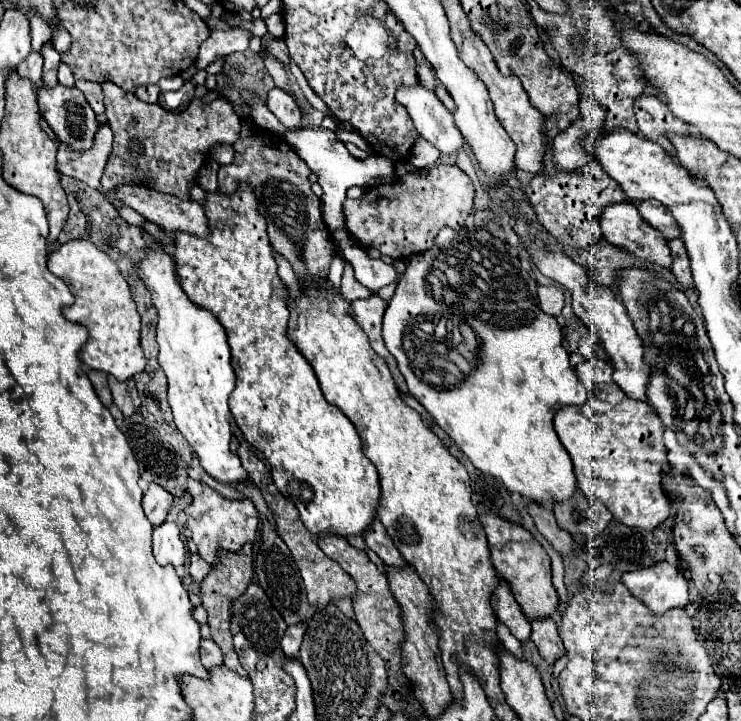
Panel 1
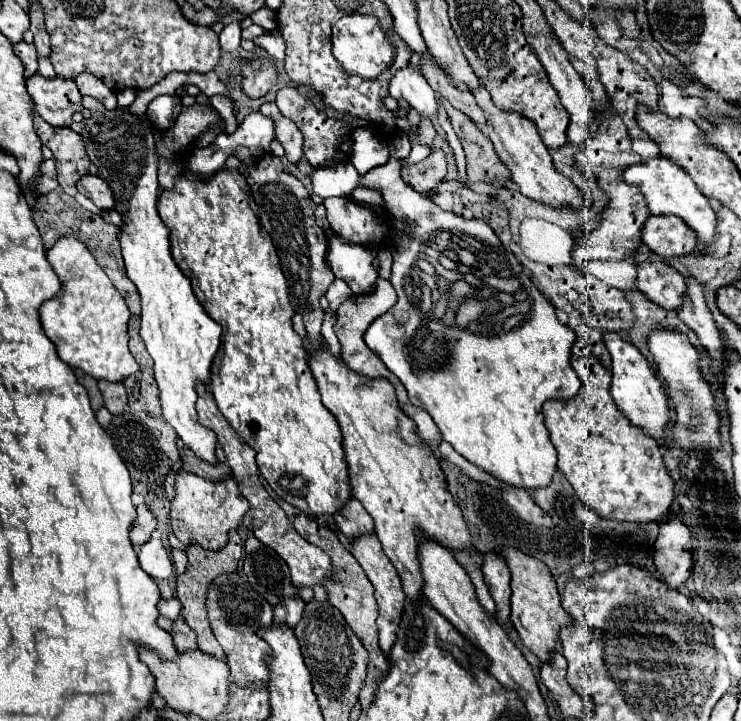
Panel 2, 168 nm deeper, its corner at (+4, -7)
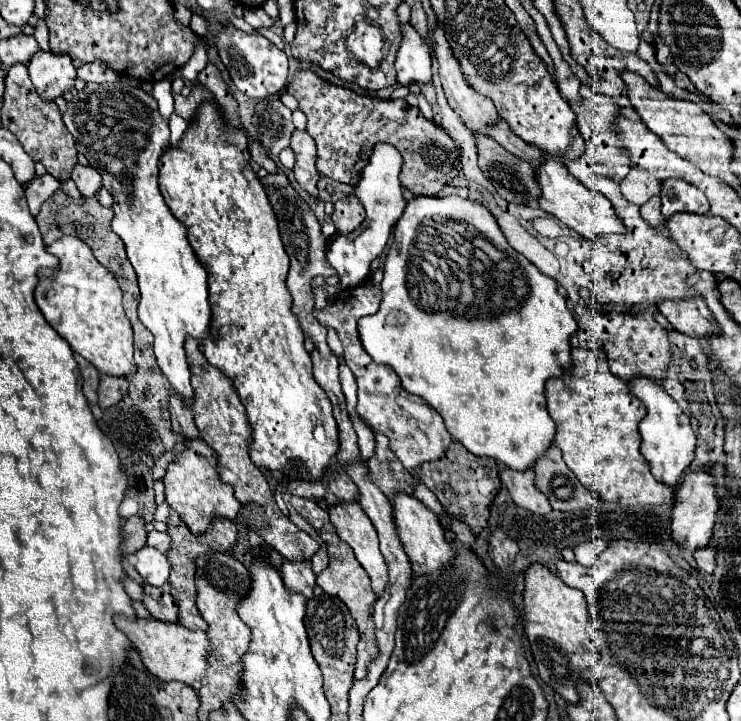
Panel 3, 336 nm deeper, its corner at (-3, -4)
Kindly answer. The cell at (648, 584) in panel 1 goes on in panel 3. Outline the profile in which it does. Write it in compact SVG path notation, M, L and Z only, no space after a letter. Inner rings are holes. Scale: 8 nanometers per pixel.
M693 472L683 478L683 486L675 492L675 504L671 510L671 538L673 542L695 554L697 550L705 548L711 540L711 530L715 524L717 512L717 496L715 496L715 480L707 472Z

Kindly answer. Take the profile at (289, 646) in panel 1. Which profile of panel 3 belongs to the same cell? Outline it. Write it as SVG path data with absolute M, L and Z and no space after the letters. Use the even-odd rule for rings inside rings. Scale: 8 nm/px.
M285 560L281 570L285 588L295 594L303 594L305 598L313 598L315 574L311 570L311 562L289 562Z

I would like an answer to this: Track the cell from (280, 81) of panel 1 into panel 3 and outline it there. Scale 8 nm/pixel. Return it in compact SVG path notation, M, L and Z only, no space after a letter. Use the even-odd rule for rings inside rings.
M299 70L287 86L287 92L297 98L299 108L307 116L307 132L317 144L317 170L331 180L355 186L375 142L393 144L403 154L399 180L413 194L435 196L457 176L457 144L443 128L425 120L419 108L409 106L407 100L357 96L347 88L337 88L325 82L311 70Z

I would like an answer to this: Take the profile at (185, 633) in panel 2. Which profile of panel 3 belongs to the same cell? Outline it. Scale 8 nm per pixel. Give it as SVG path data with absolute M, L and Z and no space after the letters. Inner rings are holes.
M147 584L143 604L147 606L147 610L155 620L163 620L163 622L179 620L179 606L173 602L171 594L165 588L153 588Z

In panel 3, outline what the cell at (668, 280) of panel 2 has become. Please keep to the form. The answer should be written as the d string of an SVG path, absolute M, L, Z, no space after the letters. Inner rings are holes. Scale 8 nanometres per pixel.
M703 296L663 300L659 302L657 308L661 310L661 314L669 320L669 324L675 330L685 332L689 336L713 336L721 332Z

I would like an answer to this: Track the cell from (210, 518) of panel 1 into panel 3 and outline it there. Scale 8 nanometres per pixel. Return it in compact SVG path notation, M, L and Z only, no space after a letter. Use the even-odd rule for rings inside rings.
M187 440L187 450L169 464L165 482L167 504L181 516L181 520L189 526L193 534L205 534L215 522L215 516L235 520L239 514L239 500L233 496L233 488L219 478L219 462L215 452L201 440Z

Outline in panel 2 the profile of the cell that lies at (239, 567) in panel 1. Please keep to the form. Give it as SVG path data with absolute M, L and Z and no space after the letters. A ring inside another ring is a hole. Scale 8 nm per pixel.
M230 531L228 533L228 543L220 549L220 551L208 551L200 545L188 545L186 547L186 553L188 553L188 565L186 565L186 571L176 575L176 591L178 591L178 601L182 605L182 617L184 621L190 625L190 629L196 633L198 637L198 649L204 651L204 653L210 653L214 657L224 657L224 651L220 649L216 637L212 635L212 629L208 625L208 615L206 615L206 585L212 583L214 577L218 577L220 573L232 573L236 571L236 565L238 565L238 559L242 555L242 541L240 541L240 535L236 531Z

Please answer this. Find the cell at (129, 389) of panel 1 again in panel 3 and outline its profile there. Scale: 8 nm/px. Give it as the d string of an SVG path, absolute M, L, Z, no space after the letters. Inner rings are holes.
M101 374L101 384L99 384L99 406L101 408L111 408L115 404L121 402L121 398L127 394L129 384L125 378L113 378L113 376L105 376Z

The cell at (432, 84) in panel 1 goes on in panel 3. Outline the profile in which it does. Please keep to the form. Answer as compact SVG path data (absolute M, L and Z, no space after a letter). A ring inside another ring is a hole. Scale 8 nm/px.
M475 134L475 142L479 150L479 168L501 198L515 204L527 204L539 198L541 192L529 162L513 156L487 134Z

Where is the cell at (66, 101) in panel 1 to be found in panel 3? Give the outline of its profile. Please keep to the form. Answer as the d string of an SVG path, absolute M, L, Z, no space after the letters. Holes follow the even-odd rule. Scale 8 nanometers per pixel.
M37 52L29 62L29 76L37 88L37 94L45 102L55 102L75 84L75 66L71 58L51 52Z

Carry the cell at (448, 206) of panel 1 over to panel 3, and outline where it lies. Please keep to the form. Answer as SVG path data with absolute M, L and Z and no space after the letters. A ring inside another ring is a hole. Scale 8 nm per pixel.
M351 194L351 196L345 196L345 198L335 202L335 210L333 210L331 218L333 218L339 234L349 234L363 224L365 210L359 204L357 196Z

